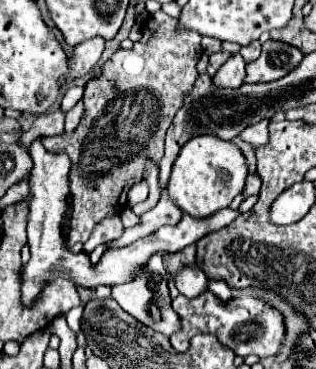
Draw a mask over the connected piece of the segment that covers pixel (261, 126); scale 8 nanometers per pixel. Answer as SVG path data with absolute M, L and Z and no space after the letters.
M268 119L256 123L256 125L248 125L248 129L244 129L238 137L244 139L246 143L254 145L254 147L260 147L260 145L266 145L268 143Z

